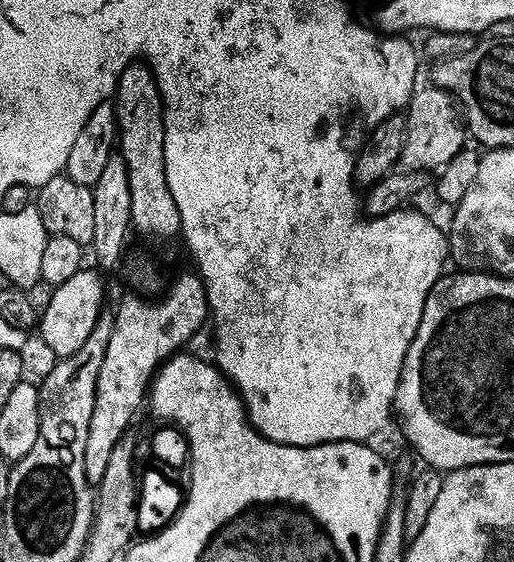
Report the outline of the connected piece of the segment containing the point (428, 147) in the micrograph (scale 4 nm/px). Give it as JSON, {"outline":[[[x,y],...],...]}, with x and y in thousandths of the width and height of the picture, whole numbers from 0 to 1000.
{"outline":[[[829,153],[829,162],[813,160],[792,185],[792,258],[784,258],[778,295],[790,306],[856,306],[895,269],[907,267],[909,226],[901,217],[901,198],[887,176],[872,162]]]}

